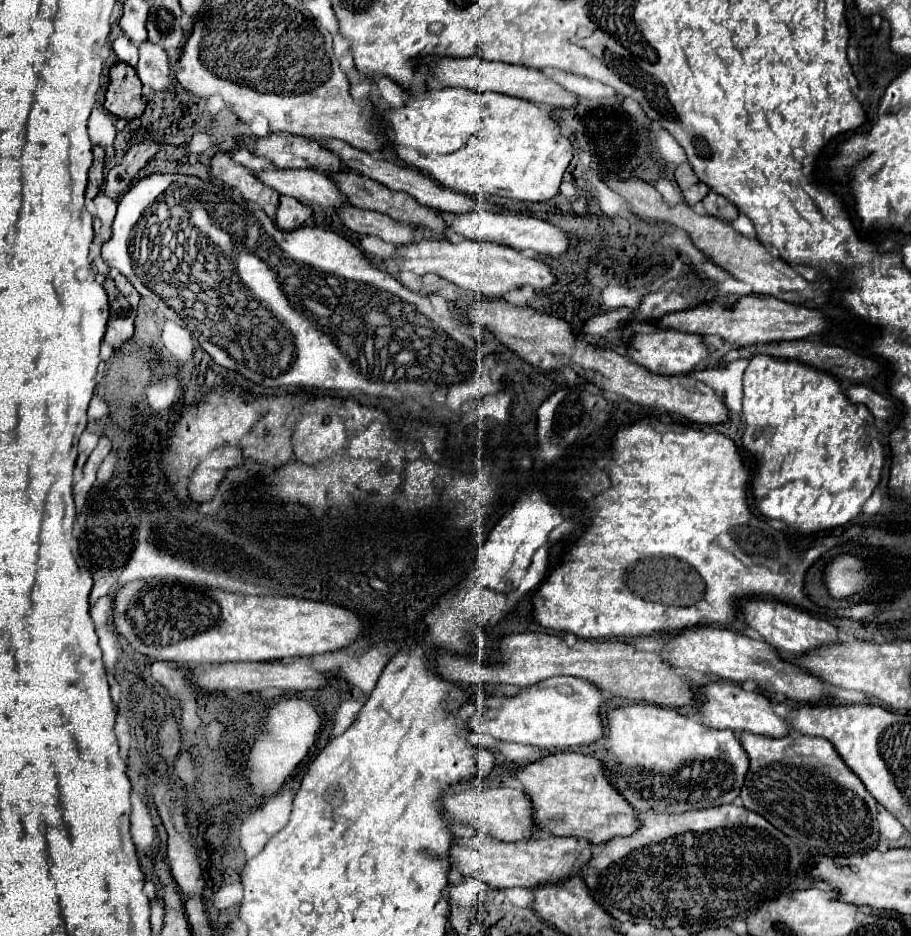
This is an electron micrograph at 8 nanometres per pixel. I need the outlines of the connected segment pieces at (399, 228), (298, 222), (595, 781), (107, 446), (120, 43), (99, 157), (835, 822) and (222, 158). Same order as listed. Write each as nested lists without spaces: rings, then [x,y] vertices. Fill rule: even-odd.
[[[343,204],[337,210],[341,224],[345,228],[349,228],[351,232],[357,234],[373,234],[379,236],[381,240],[395,244],[395,246],[403,246],[405,242],[415,242],[415,228],[409,224],[401,224],[401,222],[393,222],[389,216],[379,214],[379,212],[369,212],[369,210],[361,210],[355,208],[351,204]]]
[[[281,196],[275,224],[281,230],[295,230],[295,228],[303,226],[311,218],[311,214],[313,214],[313,210],[309,206],[301,204],[299,200],[295,200],[291,196]]]
[[[575,752],[547,754],[519,768],[515,778],[533,802],[533,824],[537,826],[537,832],[575,836],[585,838],[591,844],[601,844],[613,836],[629,836],[637,828],[637,812],[621,794],[617,794],[617,790],[609,788],[601,762],[593,756]]]
[[[103,436],[103,438],[99,438],[99,444],[97,444],[97,448],[91,452],[89,460],[95,460],[95,462],[97,462],[97,468],[99,468],[99,464],[103,462],[103,458],[105,458],[109,452],[111,452],[111,440]]]
[[[119,36],[115,42],[113,42],[113,52],[117,54],[117,58],[125,64],[131,64],[135,66],[137,64],[137,46],[125,38],[125,36]]]
[[[95,146],[93,148],[93,166],[91,166],[91,172],[89,172],[89,186],[87,186],[87,192],[85,196],[87,198],[95,198],[101,190],[101,184],[103,184],[103,168],[105,168],[105,152],[103,148]]]
[[[739,732],[741,746],[749,756],[749,770],[741,788],[741,802],[747,810],[761,814],[783,834],[795,838],[801,844],[817,848],[823,854],[853,854],[857,850],[875,848],[879,840],[877,826],[877,800],[865,790],[863,782],[847,770],[845,762],[837,758],[833,744],[825,738],[803,736],[789,732],[783,738],[769,738],[751,732]]]
[[[223,152],[215,154],[215,158],[211,160],[211,174],[215,178],[219,178],[221,182],[225,182],[227,186],[239,190],[245,200],[257,202],[259,206],[265,206],[265,204],[277,206],[279,204],[279,194],[273,192],[263,182],[259,182],[251,170],[233,162],[229,154],[223,154]]]

